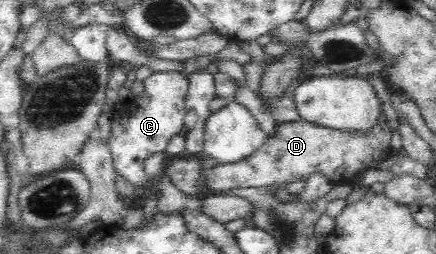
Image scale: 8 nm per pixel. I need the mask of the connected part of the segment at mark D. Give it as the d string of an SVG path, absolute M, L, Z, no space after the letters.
M385 114L368 134L330 130L304 120L276 123L275 127L276 132L268 135L264 145L249 158L203 170L204 187L230 193L234 189L279 186L306 180L314 173L322 173L333 185L352 186L362 171L376 169L392 156L390 144L393 132L386 122Z

